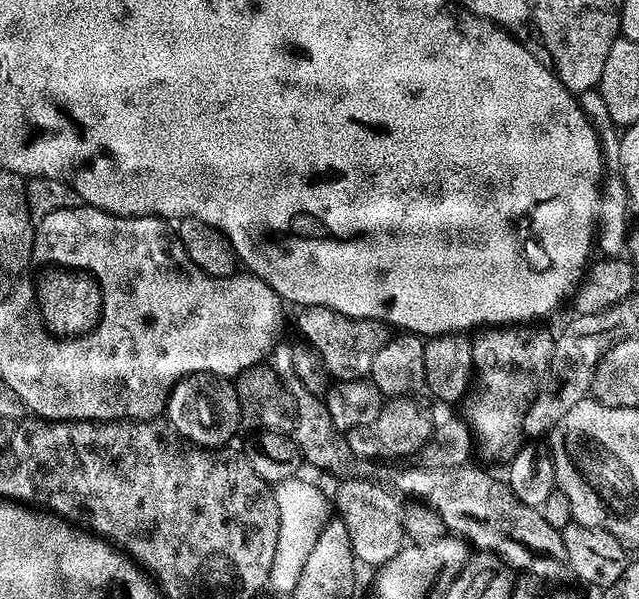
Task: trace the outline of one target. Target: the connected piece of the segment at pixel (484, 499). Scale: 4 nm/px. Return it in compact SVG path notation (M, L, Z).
M418 464L412 465L410 470L402 470L396 476L395 489L401 495L414 494L420 498L425 505L428 505L442 516L445 531L453 535L461 536L470 543L477 551L496 554L504 562L508 563L516 572L536 572L544 566L544 558L563 559L564 545L560 531L550 528L546 520L542 520L539 509L534 506L522 504L518 496L509 488L507 481L495 478L484 470L478 470L473 464L455 466L449 470L442 468L422 469Z

